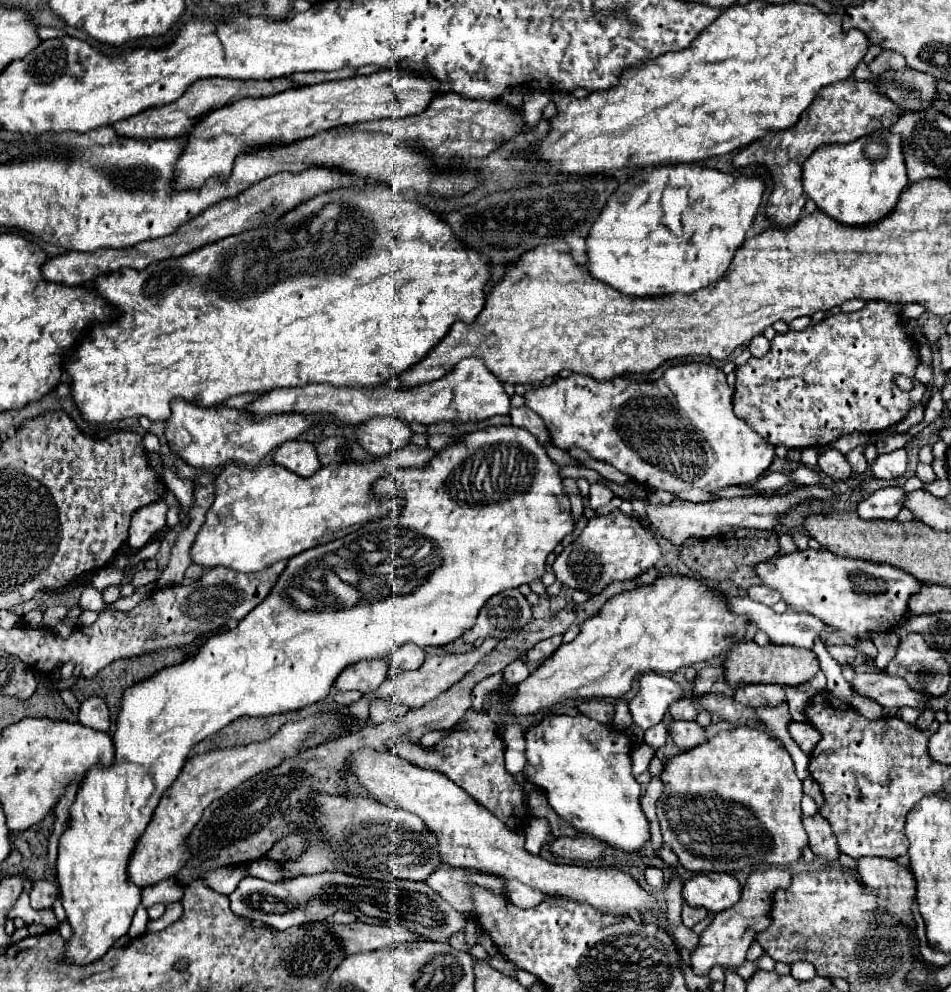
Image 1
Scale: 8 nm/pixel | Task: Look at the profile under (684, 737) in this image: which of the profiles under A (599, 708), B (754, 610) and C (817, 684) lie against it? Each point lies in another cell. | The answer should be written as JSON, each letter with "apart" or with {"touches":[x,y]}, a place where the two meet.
{"A":"apart","B":"apart","C":"apart"}

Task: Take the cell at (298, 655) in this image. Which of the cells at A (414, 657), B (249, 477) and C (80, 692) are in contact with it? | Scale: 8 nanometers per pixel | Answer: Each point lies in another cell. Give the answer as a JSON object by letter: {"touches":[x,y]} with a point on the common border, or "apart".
{"A":{"touches":[409,643]},"B":{"touches":[368,521]},"C":{"touches":[139,682]}}

